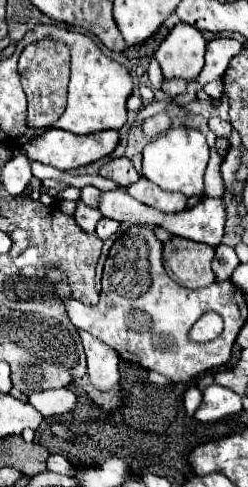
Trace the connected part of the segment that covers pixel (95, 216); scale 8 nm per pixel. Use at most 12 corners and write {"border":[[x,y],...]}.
{"border":[[77,201],[75,221],[87,233],[95,231],[101,211]]}

